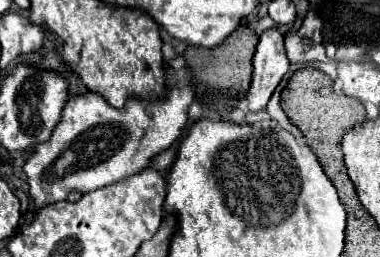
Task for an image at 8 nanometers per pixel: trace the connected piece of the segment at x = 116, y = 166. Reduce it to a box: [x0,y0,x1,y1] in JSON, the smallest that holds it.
[23,66,193,210]

